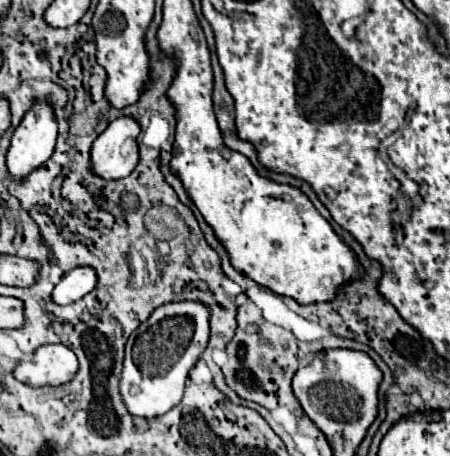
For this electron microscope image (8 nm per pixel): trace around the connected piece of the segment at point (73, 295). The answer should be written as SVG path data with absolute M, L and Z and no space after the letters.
M76 267L66 273L52 291L52 301L58 305L68 305L84 295L88 295L96 285L96 271L92 267Z

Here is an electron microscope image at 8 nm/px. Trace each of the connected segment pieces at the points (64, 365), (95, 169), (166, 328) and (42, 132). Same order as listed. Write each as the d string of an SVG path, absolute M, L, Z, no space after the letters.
M40 345L30 361L14 367L14 377L26 385L62 385L78 371L78 359L66 345Z
M120 117L112 121L102 135L92 143L90 149L90 171L102 179L122 179L128 177L136 163L138 163L138 143L136 137L140 135L140 125L132 117Z
M194 301L160 305L148 321L144 321L132 335L126 347L124 369L120 375L120 395L130 415L158 417L180 403L188 371L196 365L206 349L210 335L208 309Z
M36 101L34 109L30 109L30 113L26 113L26 117L22 119L22 123L18 125L18 129L12 135L12 145L6 155L8 173L14 179L24 181L34 169L38 169L40 165L44 165L44 161L48 161L48 157L52 155L54 145L56 145L56 135L58 135L58 125L54 121L52 107L46 105L46 101Z

